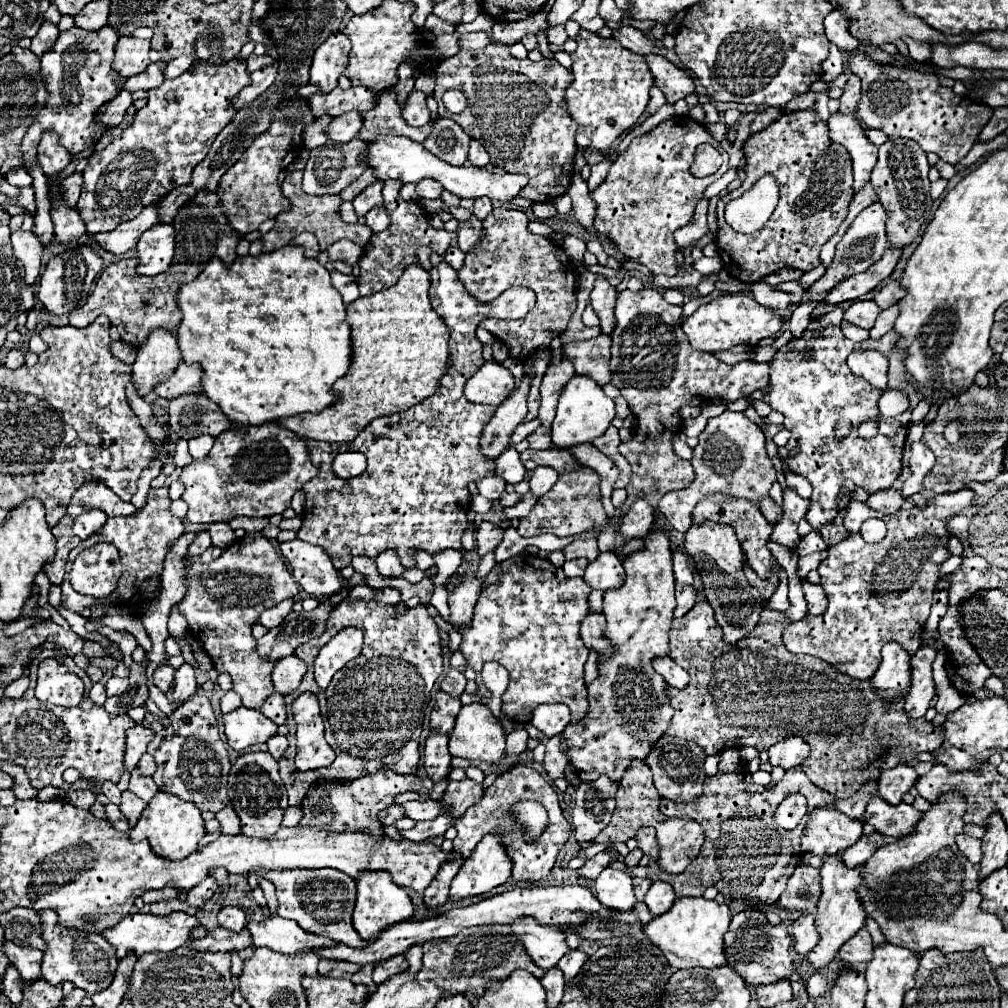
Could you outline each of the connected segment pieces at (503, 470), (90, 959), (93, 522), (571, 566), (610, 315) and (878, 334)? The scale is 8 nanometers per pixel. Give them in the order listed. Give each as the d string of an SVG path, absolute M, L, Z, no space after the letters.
M508 448L498 460L496 460L496 468L494 474L500 476L502 480L506 480L508 484L518 484L520 480L524 480L526 468L520 462L520 454L514 448Z
M52 910L40 912L44 940L48 942L48 954L44 954L42 976L46 982L60 984L72 982L76 988L82 988L88 996L106 990L112 984L112 978L118 965L115 948L100 934L74 932L58 924L58 916Z
M86 510L76 518L72 528L80 540L86 540L92 534L96 534L104 526L104 522L106 522L106 514L102 510Z
M578 558L578 560L570 560L570 562L564 562L564 574L568 574L568 578L572 576L584 576L584 570L588 566L588 560L584 558Z
M598 276L594 290L592 290L592 308L600 318L600 330L606 336L612 336L616 328L616 318L614 318L614 306L616 306L616 288L608 284L604 276Z
M896 304L890 306L890 308L886 308L886 310L882 310L880 316L878 316L878 320L876 320L876 324L874 324L874 328L870 330L870 338L872 340L880 340L884 334L888 334L894 328L894 322L898 318L898 312L900 310L898 310Z

